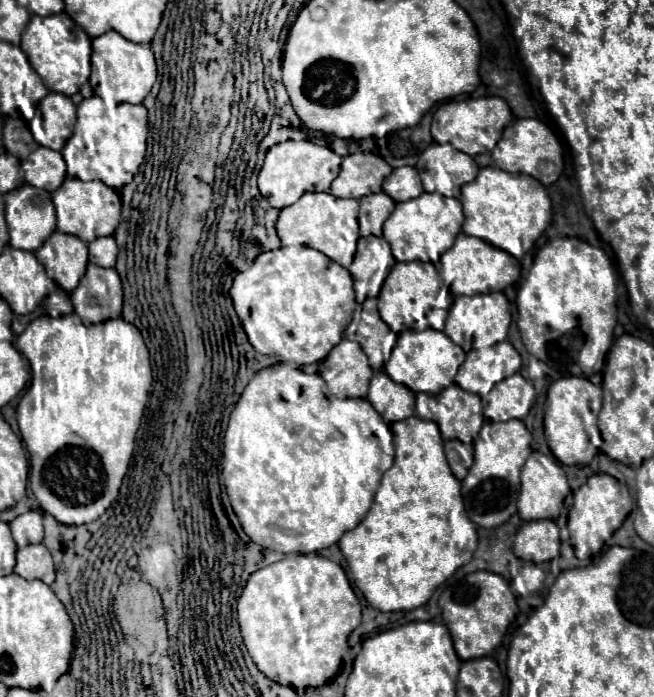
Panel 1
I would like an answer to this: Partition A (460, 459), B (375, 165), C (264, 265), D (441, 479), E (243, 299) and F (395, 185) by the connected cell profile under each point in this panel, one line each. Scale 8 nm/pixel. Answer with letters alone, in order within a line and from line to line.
A
B
C E
D
F

